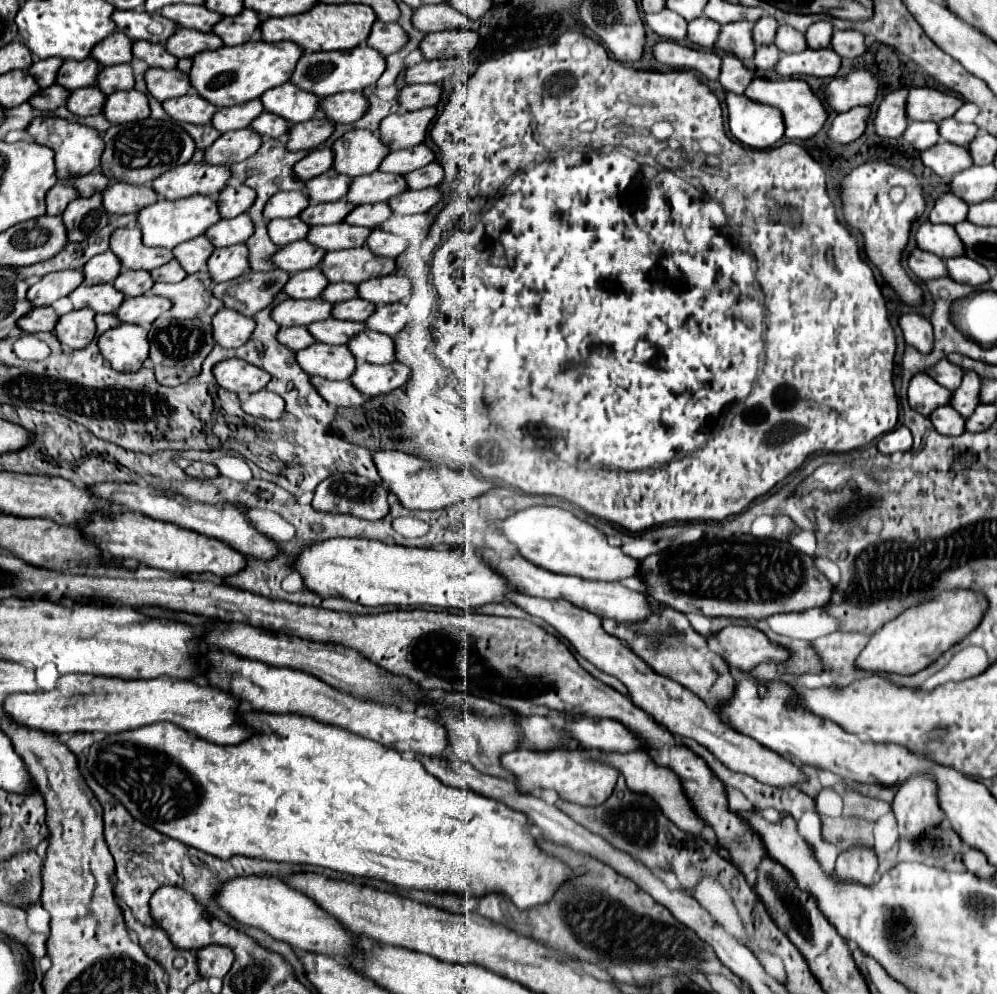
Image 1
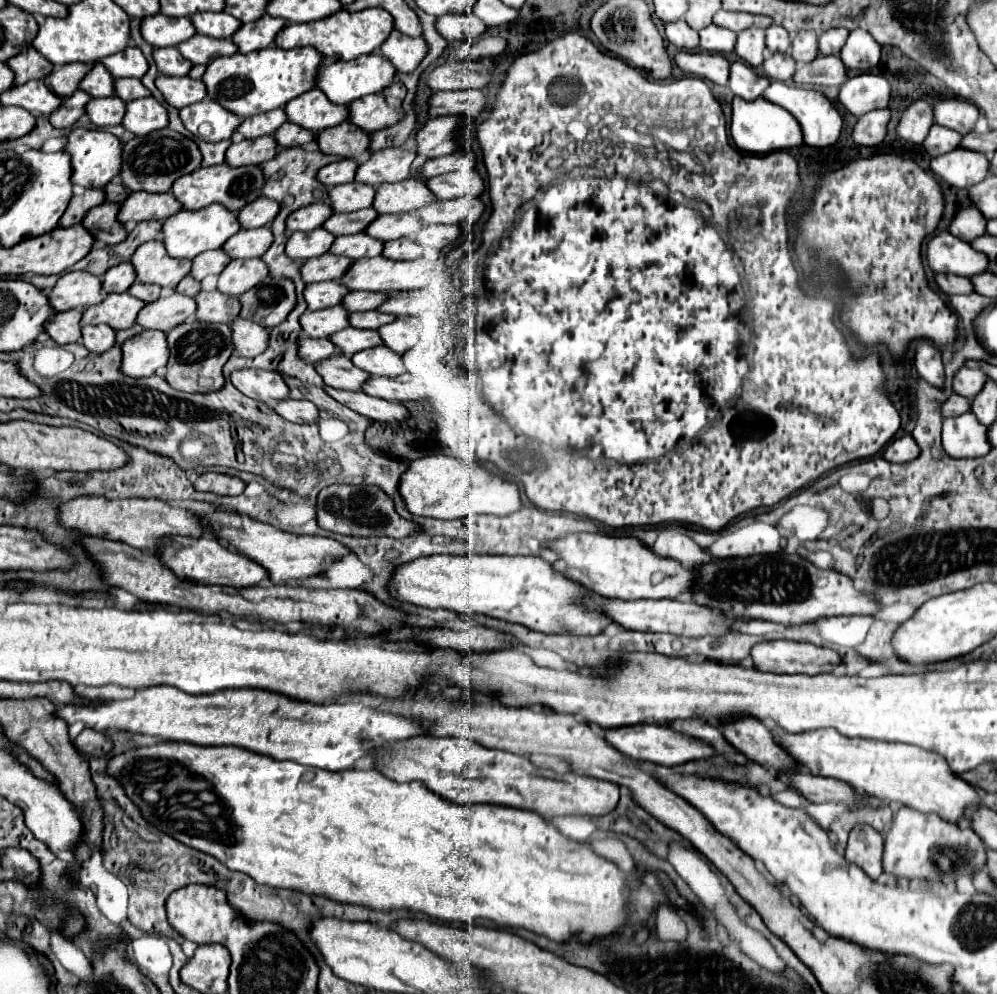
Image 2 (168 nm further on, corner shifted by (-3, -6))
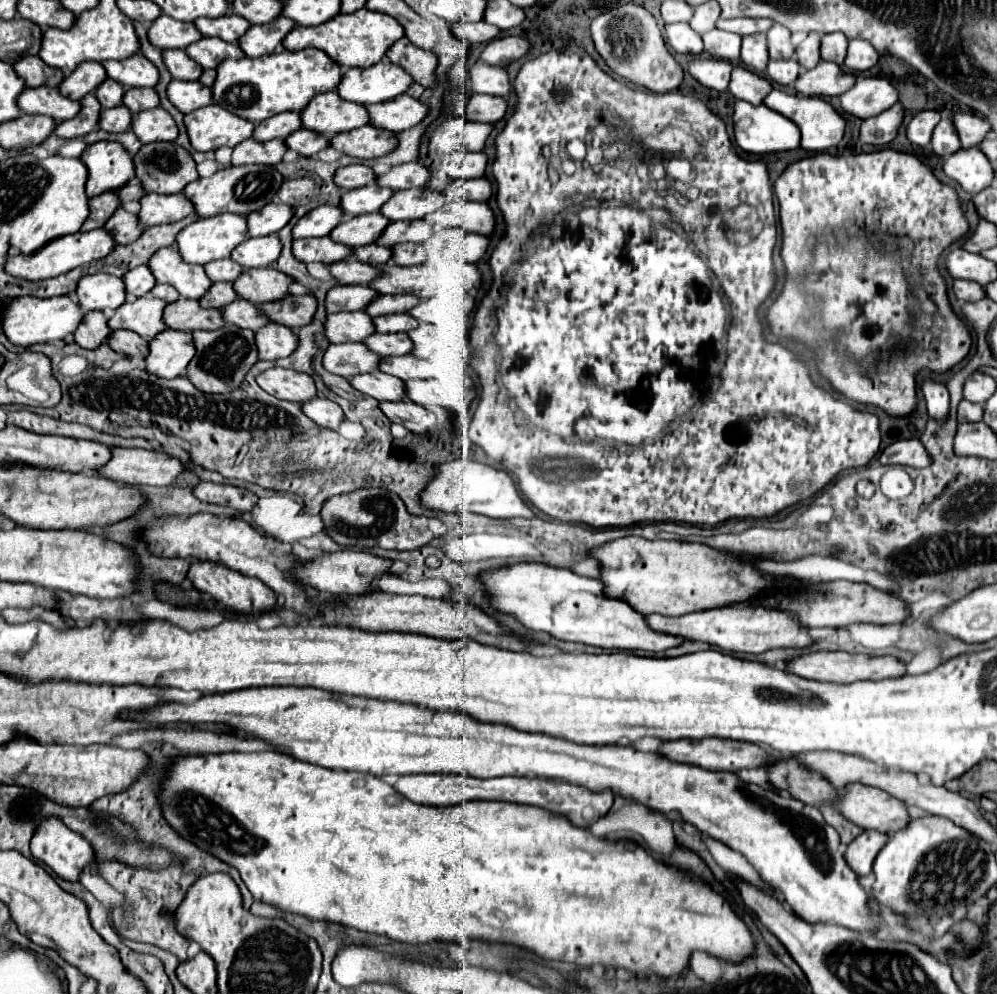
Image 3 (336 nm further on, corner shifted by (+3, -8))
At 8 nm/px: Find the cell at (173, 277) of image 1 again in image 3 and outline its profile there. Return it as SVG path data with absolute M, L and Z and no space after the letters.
M216 282L214 292L210 292L210 296L204 296L200 300L200 304L204 308L224 308L224 306L228 306L230 302L234 302L238 298L240 296L236 294L232 282Z

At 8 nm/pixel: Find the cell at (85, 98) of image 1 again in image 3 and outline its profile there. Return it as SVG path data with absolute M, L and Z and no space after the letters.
M126 106L110 108L102 112L100 128L106 132L126 132L132 126L132 114Z

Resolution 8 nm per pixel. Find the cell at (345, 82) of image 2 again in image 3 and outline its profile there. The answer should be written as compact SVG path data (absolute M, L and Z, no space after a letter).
M382 58L370 68L350 68L346 70L338 94L342 100L358 104L378 104L404 94L414 78L400 66Z

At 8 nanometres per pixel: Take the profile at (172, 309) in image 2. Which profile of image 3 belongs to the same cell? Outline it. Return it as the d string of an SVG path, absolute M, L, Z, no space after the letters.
M176 300L166 306L164 320L172 330L194 332L194 330L218 330L226 324L220 310L206 310L198 300Z

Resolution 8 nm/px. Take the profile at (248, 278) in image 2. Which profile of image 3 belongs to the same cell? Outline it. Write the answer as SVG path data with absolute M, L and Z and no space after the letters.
M252 268L246 270L246 276L240 276L234 282L234 290L240 298L250 300L254 304L274 302L290 296L290 286L296 280L276 268Z

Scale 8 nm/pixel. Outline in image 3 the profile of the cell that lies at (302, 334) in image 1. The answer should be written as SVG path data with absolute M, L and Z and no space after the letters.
M362 342L330 344L324 352L324 368L332 374L352 378L356 374L378 372L382 356L366 348Z

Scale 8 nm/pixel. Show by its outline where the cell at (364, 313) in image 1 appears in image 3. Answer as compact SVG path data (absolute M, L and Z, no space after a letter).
M394 314L394 316L378 316L376 330L378 332L408 332L418 328L418 320L410 314Z

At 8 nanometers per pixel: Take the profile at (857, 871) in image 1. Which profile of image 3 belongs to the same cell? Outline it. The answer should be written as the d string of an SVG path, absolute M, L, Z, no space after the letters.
M864 830L858 838L854 838L848 844L844 858L856 874L870 874L874 858L878 856L878 852L884 848L886 842L888 842L886 834L876 830Z

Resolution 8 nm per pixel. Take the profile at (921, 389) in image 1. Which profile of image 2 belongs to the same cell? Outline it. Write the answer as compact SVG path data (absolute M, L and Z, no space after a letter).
M952 394L944 404L942 404L942 416L946 418L946 416L960 416L960 414L964 414L964 412L968 412L968 398L964 398L964 396L958 396L958 394Z

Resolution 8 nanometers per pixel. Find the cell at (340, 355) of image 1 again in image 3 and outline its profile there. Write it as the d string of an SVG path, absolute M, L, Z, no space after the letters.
M372 372L372 374L364 374L364 376L354 376L350 378L350 384L354 388L358 388L360 392L376 398L376 400L390 400L390 402L398 402L406 398L406 384L390 374L384 372Z

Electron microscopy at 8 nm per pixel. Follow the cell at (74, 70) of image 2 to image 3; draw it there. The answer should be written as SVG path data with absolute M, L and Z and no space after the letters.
M86 62L80 64L70 76L66 76L60 92L64 96L70 96L72 100L82 100L86 94L94 92L106 78L108 74L100 62Z

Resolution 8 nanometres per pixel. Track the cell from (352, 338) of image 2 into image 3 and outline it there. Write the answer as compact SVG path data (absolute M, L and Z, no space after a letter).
M374 334L366 340L366 346L380 356L406 356L412 352L414 344L408 334Z

